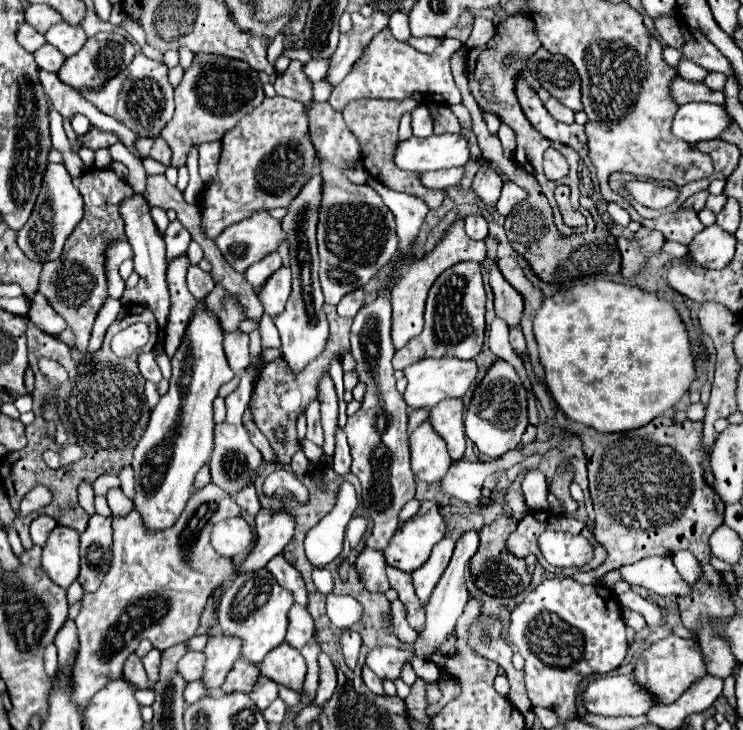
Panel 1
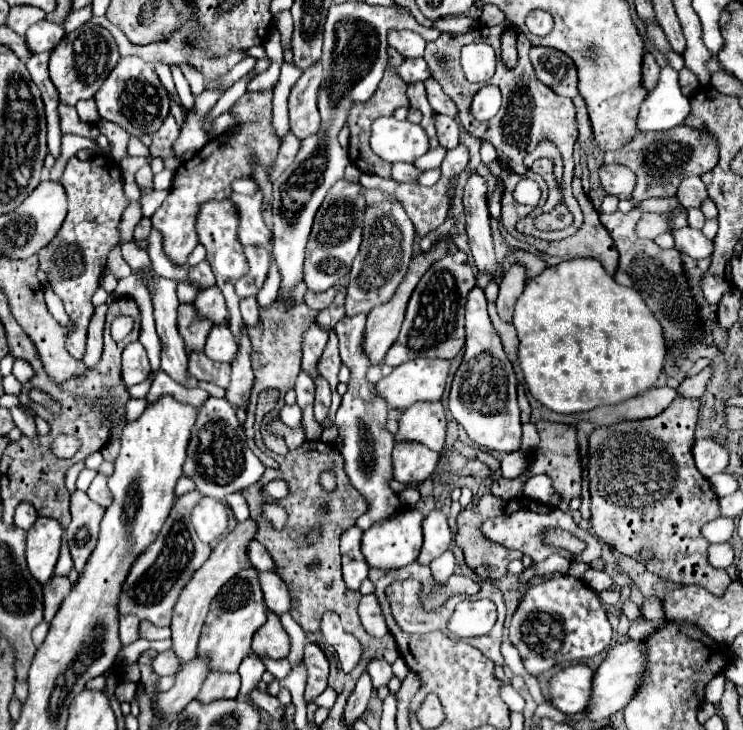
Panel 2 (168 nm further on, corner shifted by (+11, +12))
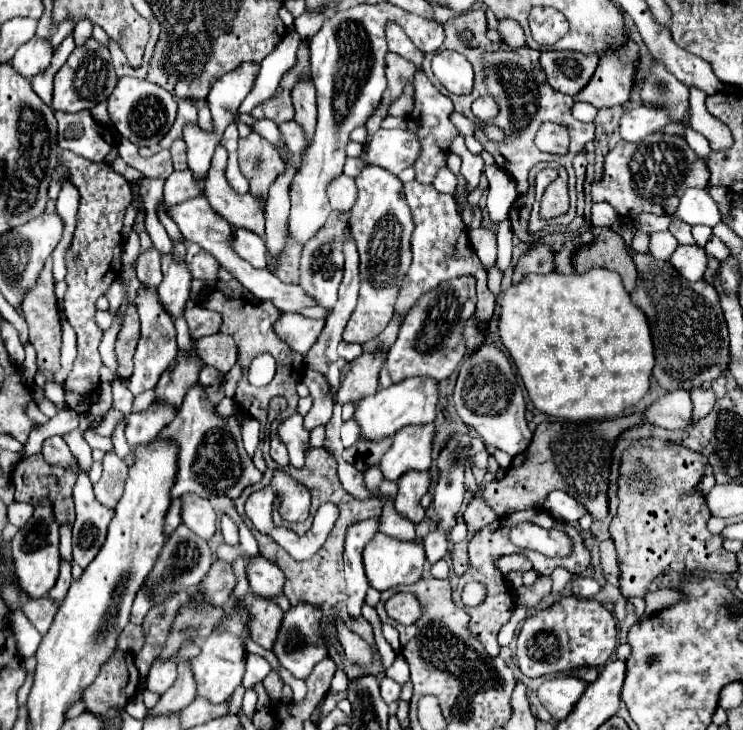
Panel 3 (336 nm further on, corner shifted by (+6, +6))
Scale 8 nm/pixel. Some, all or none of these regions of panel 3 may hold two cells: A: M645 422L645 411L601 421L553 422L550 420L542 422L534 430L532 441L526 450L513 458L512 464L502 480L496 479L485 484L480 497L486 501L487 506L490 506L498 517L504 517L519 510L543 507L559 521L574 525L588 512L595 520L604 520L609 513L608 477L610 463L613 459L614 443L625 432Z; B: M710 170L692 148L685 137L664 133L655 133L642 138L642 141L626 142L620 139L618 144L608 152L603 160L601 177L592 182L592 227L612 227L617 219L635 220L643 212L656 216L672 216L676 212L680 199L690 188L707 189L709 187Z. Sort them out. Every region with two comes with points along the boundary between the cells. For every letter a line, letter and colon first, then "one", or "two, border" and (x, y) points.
A: two, border (543, 506), (546, 497), (552, 490), (562, 489), (574, 497), (588, 511)
B: two, border (593, 203), (606, 202), (620, 217)

